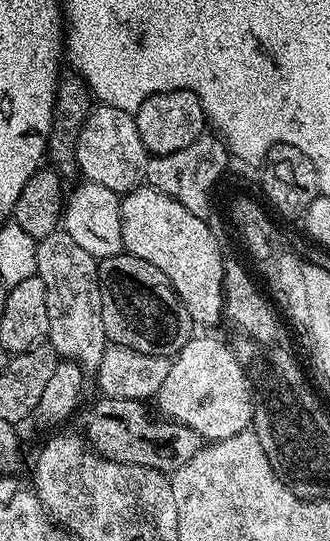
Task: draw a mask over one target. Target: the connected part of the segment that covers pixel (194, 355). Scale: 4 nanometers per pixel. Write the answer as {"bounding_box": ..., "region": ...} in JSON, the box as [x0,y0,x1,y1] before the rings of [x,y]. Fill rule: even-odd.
{"bounding_box":[153,337,253,441],"region":[[[192,337],[179,350],[178,355],[171,359],[169,377],[165,377],[165,381],[159,392],[156,393],[153,403],[154,406],[159,406],[158,414],[162,418],[193,429],[207,441],[233,437],[251,427],[253,392],[250,383],[247,381],[247,374],[243,372],[243,367],[240,365],[238,357],[235,356],[234,350],[228,344],[226,347],[219,339]]]}

